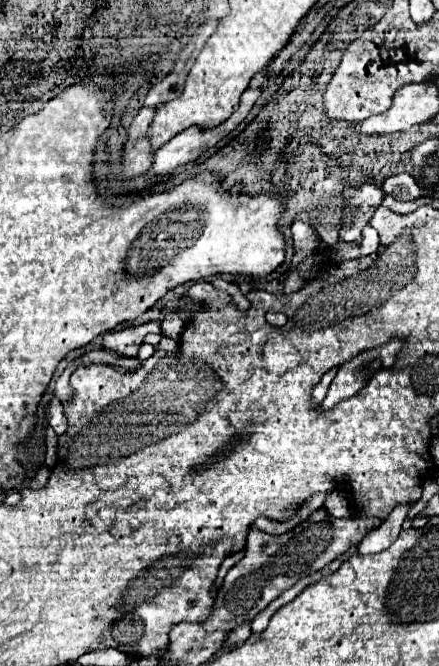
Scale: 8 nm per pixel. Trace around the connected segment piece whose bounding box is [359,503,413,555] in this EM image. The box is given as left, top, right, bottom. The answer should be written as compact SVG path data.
M413 503L395 507L391 511L391 515L381 523L381 527L377 527L373 533L365 535L365 539L359 543L359 553L361 555L369 555L369 553L385 551L399 537L401 525L407 519L407 513L409 513L411 507L413 507Z

